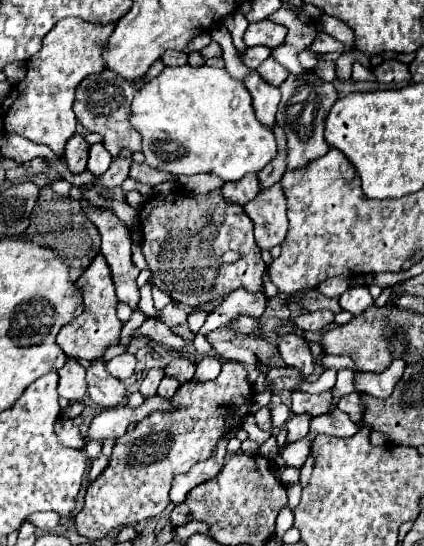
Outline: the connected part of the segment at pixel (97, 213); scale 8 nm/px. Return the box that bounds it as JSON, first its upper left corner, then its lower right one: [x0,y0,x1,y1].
[84,203,140,311]

